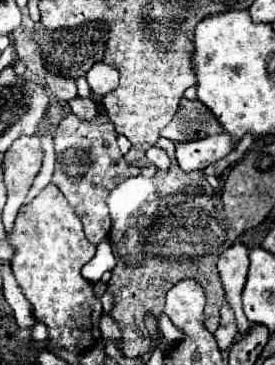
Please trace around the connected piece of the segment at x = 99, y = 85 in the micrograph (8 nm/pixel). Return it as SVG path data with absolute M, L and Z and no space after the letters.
M96 63L88 71L86 81L88 81L94 95L106 97L110 91L114 91L118 87L118 71L106 63Z

